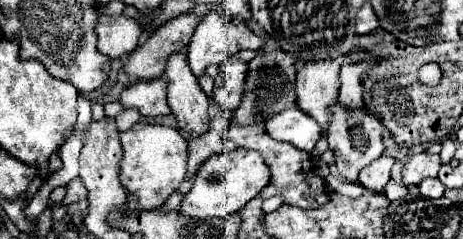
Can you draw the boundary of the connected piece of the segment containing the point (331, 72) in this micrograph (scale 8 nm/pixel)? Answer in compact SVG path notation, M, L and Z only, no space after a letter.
M341 59L335 61L319 61L319 63L303 63L297 73L297 107L311 115L321 131L319 141L315 145L315 153L323 153L327 149L327 129L331 123L329 107L337 103L339 97L339 69Z

